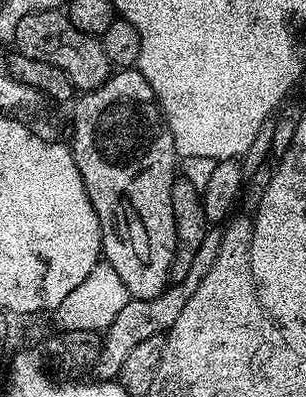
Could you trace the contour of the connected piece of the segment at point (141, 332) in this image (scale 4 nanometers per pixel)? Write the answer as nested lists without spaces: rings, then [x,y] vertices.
[[[211,228],[207,232],[204,243],[200,243],[200,251],[196,251],[196,259],[192,263],[188,275],[184,275],[182,281],[173,282],[164,292],[152,299],[131,299],[128,303],[124,303],[120,315],[116,315],[116,319],[112,319],[112,323],[104,331],[102,350],[99,351],[98,362],[92,368],[93,376],[97,380],[114,381],[118,376],[120,367],[124,367],[124,359],[128,359],[128,351],[132,351],[132,347],[144,343],[144,339],[162,337],[170,332],[172,323],[176,323],[180,311],[184,311],[188,299],[192,299],[196,287],[200,287],[200,279],[204,279],[204,275],[208,275],[212,263],[216,263],[216,255],[220,251],[221,242],[222,229]]]

